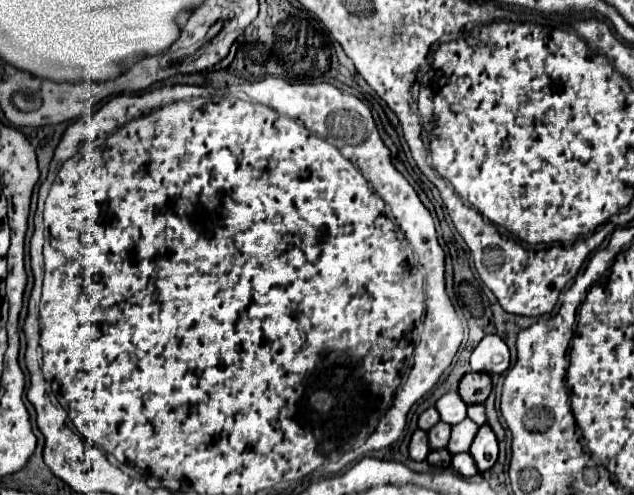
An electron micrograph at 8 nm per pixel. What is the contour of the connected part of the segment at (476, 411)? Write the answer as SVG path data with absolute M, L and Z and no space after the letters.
M473 404L469 406L469 418L477 424L477 426L483 426L487 422L485 418L485 406L483 404Z

